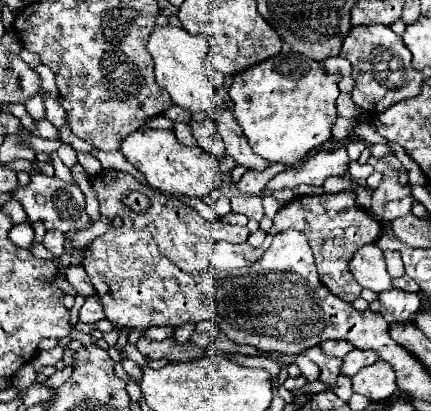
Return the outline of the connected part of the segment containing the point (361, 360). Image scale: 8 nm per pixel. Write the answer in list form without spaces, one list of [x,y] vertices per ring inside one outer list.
[[[353,349],[351,353],[347,353],[343,357],[343,365],[341,365],[341,375],[343,377],[353,377],[357,371],[361,371],[363,367],[373,365],[379,359],[379,355],[375,351],[363,351],[363,349]]]

